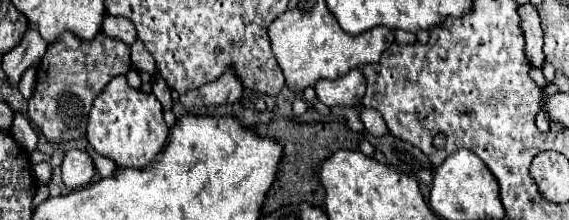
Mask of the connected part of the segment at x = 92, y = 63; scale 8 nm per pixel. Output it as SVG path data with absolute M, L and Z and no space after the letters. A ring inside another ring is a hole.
M64 33L60 43L48 45L46 55L42 57L40 65L36 67L36 89L34 95L28 101L28 119L34 123L34 127L46 137L50 143L68 143L74 139L80 139L86 135L88 125L88 113L92 109L94 99L102 93L104 85L122 73L130 71L130 47L122 41L112 41L110 37L104 37L104 33L98 33L94 41L80 41L72 33Z

